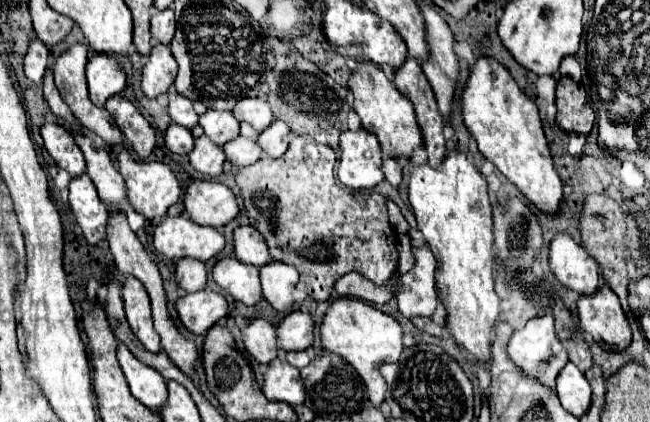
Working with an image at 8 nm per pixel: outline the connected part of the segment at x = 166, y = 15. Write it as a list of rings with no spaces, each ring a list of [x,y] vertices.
[[[162,10],[162,12],[154,12],[152,20],[152,38],[162,42],[162,44],[170,44],[170,40],[174,38],[176,32],[176,18],[174,18],[174,10]]]

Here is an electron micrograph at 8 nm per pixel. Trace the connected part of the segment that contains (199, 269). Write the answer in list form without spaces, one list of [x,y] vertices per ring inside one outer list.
[[[180,258],[176,264],[176,282],[186,292],[198,292],[206,286],[206,266],[196,258]]]

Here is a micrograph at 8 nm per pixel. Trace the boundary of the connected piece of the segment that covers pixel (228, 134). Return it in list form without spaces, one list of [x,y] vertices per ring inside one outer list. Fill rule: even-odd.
[[[208,110],[200,116],[200,126],[204,128],[204,134],[218,146],[224,146],[228,140],[238,136],[238,120],[232,116],[232,112]]]

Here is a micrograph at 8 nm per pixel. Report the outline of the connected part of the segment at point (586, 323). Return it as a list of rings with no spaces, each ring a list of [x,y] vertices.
[[[604,284],[590,296],[578,298],[580,328],[588,332],[594,340],[610,346],[610,350],[624,350],[630,340],[630,326],[620,308],[618,296]]]

